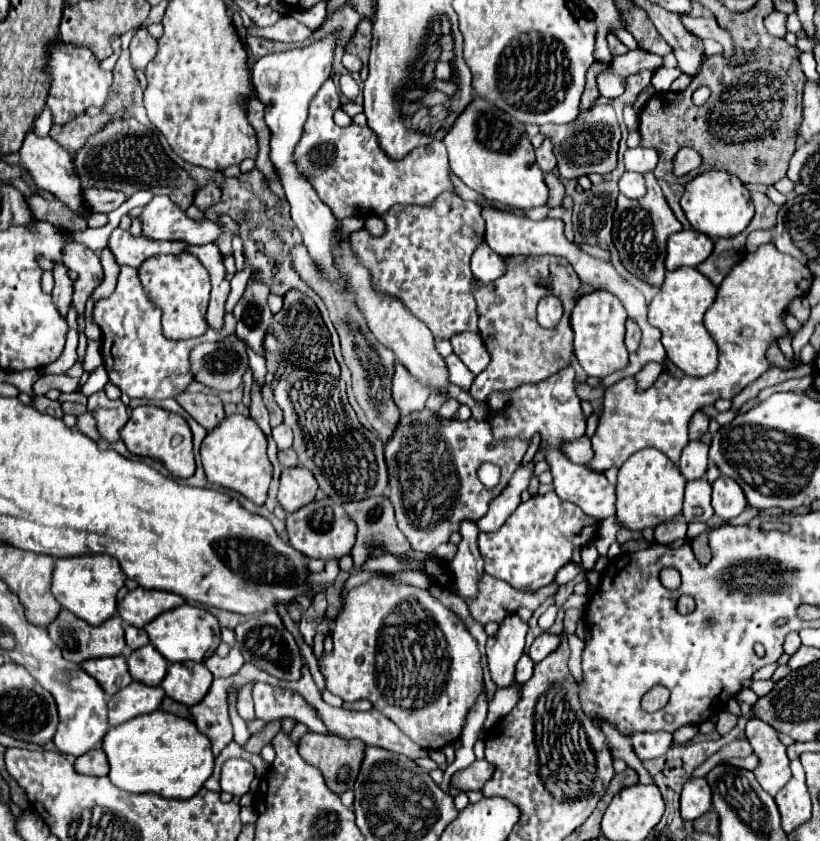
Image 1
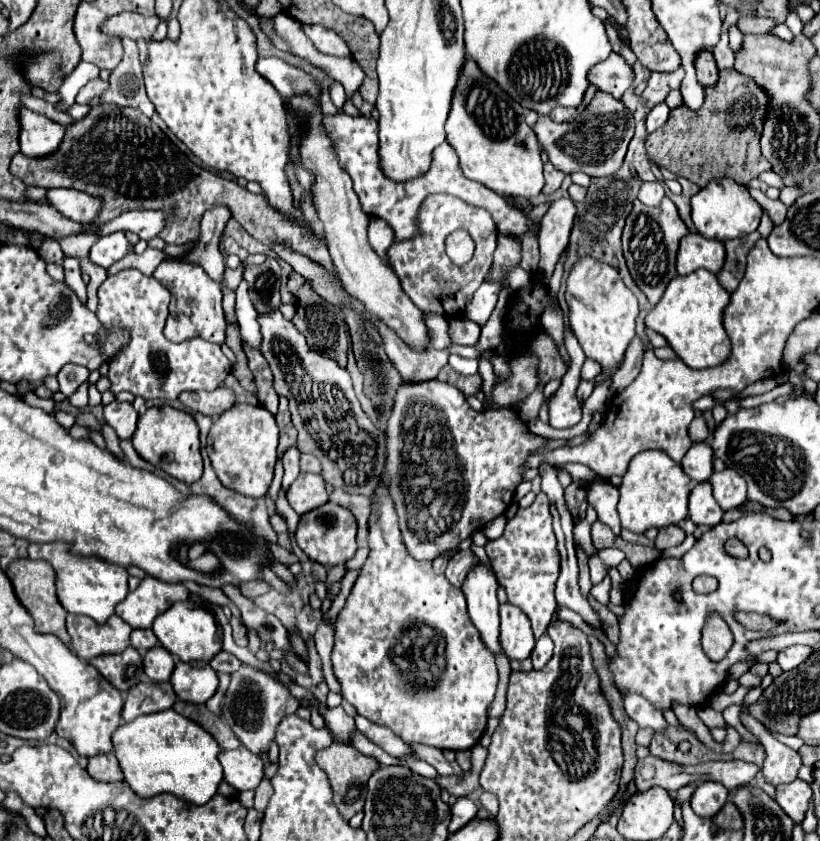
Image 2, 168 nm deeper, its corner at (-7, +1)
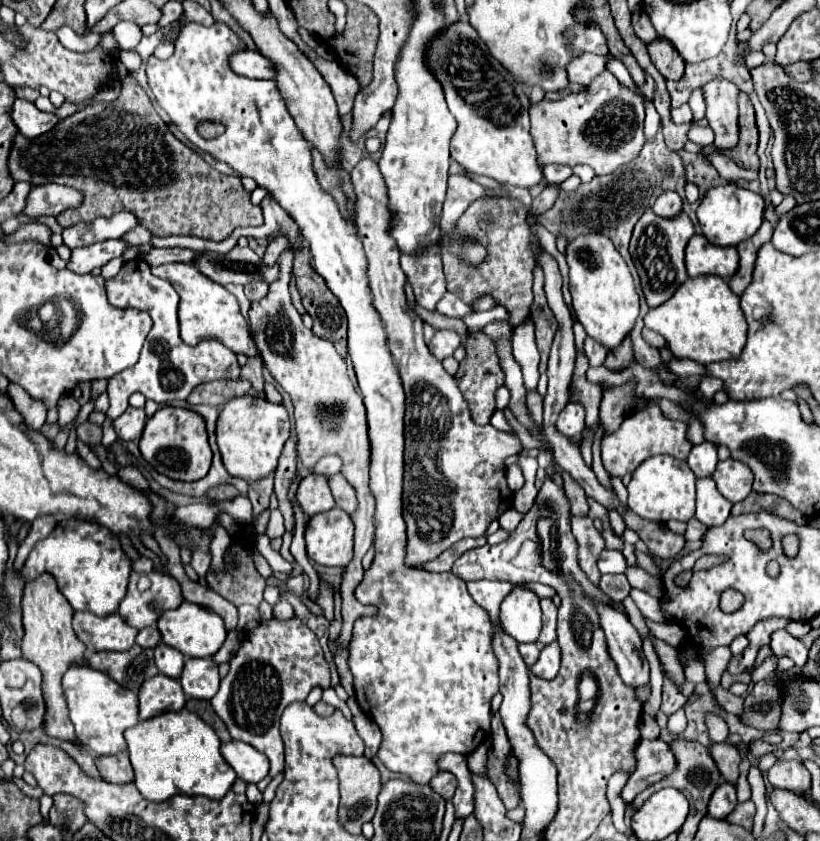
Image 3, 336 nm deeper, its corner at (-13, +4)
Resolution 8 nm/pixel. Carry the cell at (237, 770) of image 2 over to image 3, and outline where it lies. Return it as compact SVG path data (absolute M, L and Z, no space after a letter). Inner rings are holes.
M230 741L220 747L220 753L226 759L226 763L236 771L238 779L242 779L246 783L258 783L270 771L266 755L256 751L248 743Z

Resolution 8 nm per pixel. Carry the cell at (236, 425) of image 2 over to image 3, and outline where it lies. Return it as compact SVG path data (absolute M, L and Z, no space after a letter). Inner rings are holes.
M236 397L228 401L220 415L216 425L216 443L224 461L226 471L232 477L246 479L248 483L260 481L276 471L278 457L282 453L282 447L290 435L290 419L282 405L274 405L266 401L264 397Z

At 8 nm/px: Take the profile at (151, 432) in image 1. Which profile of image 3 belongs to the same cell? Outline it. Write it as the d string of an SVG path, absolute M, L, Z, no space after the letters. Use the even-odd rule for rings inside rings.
M162 407L146 423L140 439L142 457L162 475L180 481L198 481L202 479L212 463L212 451L208 445L206 423L202 415L182 409L182 407Z

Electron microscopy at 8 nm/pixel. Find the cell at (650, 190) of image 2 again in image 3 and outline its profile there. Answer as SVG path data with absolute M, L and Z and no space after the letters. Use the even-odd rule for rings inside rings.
M662 191L652 209L660 217L674 217L682 211L682 199L676 191Z

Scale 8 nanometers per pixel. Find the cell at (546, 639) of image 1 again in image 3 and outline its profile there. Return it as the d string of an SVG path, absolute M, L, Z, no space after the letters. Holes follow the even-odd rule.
M554 641L550 645L544 645L540 651L540 659L534 663L532 671L534 675L542 679L552 679L558 673L560 667L560 645Z

